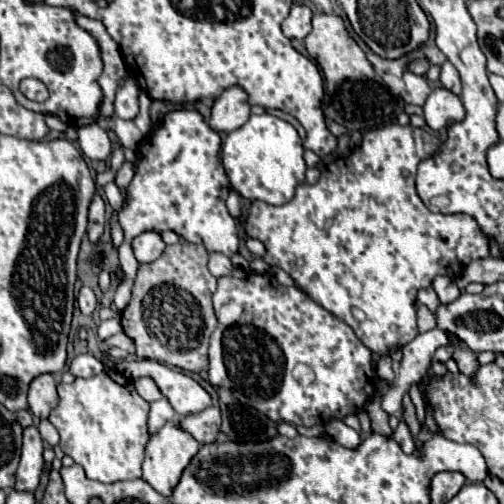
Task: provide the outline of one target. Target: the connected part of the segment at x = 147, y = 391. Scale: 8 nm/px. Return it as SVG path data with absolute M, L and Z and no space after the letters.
M142 376L138 380L134 380L134 386L136 386L136 392L148 400L148 402L154 402L154 400L160 400L162 398L162 392L160 388L156 386L156 382L150 378L150 376Z

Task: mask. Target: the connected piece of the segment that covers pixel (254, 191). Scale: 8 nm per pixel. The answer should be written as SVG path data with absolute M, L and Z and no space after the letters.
M252 114L242 128L226 136L222 144L222 164L232 188L240 196L266 204L286 204L294 198L296 186L304 182L306 162L302 152L302 138L290 122L270 114Z

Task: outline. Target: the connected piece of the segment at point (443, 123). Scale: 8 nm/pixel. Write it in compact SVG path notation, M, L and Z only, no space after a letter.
M436 88L424 104L424 118L432 130L442 130L464 118L464 106L450 90Z

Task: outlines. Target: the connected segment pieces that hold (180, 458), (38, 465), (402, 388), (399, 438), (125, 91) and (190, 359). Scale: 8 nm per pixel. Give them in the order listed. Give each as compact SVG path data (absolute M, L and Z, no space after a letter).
M174 420L166 422L158 432L154 432L146 446L146 458L142 464L142 478L164 496L178 482L178 476L198 452L200 444L182 430Z
M28 426L24 428L24 446L22 446L22 458L20 458L20 466L16 470L16 486L18 490L30 490L34 492L40 476L42 476L42 468L44 468L44 444L40 438L40 432L36 426Z
M430 330L424 334L418 334L410 344L402 348L404 358L398 368L398 378L392 382L392 386L386 390L382 398L382 410L388 414L396 414L402 408L402 396L410 390L412 384L416 384L432 366L432 356L436 348L450 342L448 330Z
M402 420L400 424L398 424L398 428L394 430L394 434L392 434L392 438L400 444L400 448L404 450L404 454L412 454L414 452L414 440L412 440L412 434L410 434L410 430L408 430L408 426L406 426L406 422Z
M126 78L118 88L114 110L116 110L116 116L122 120L132 120L138 114L138 86L134 84L132 78Z
M178 242L178 244L168 246L158 260L138 266L138 274L136 274L136 280L134 280L134 286L132 286L132 298L122 312L122 328L134 340L138 358L156 360L156 362L162 362L162 364L168 364L168 366L182 368L186 372L202 372L208 366L208 338L210 338L212 330L216 328L216 316L214 316L214 310L212 310L212 294L214 294L214 288L216 288L216 278L210 274L206 262L208 262L208 250L204 246L196 246L196 244L190 244L190 242Z

